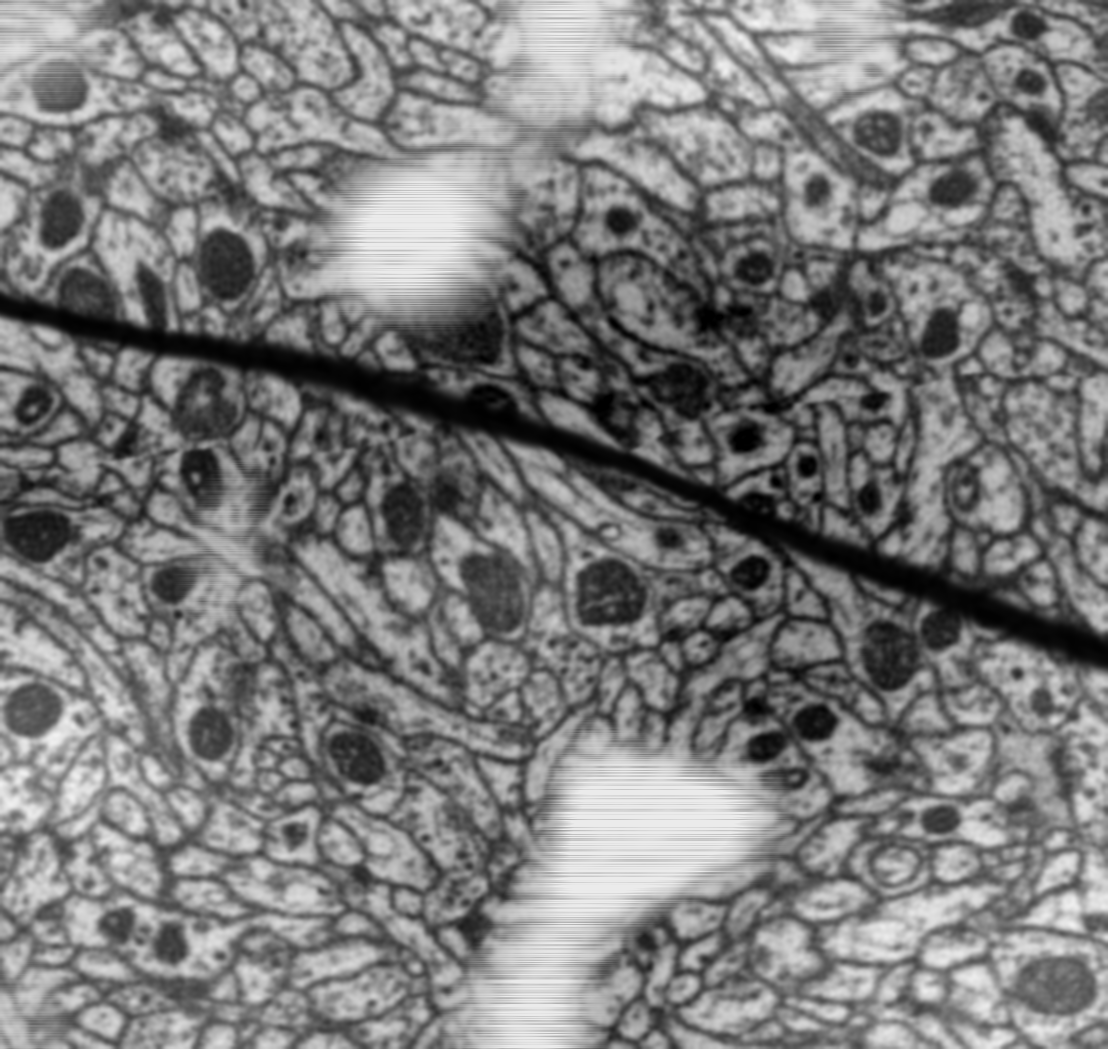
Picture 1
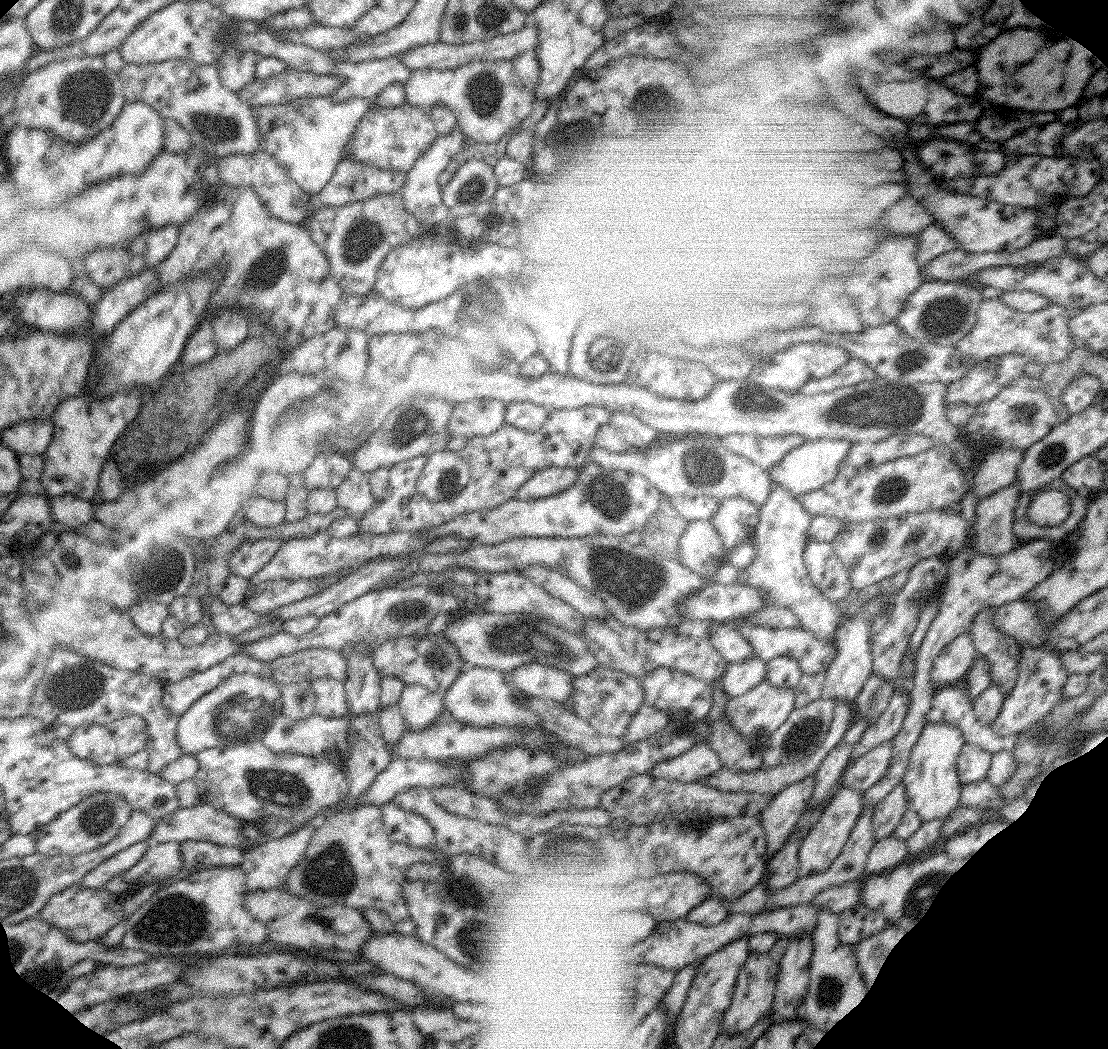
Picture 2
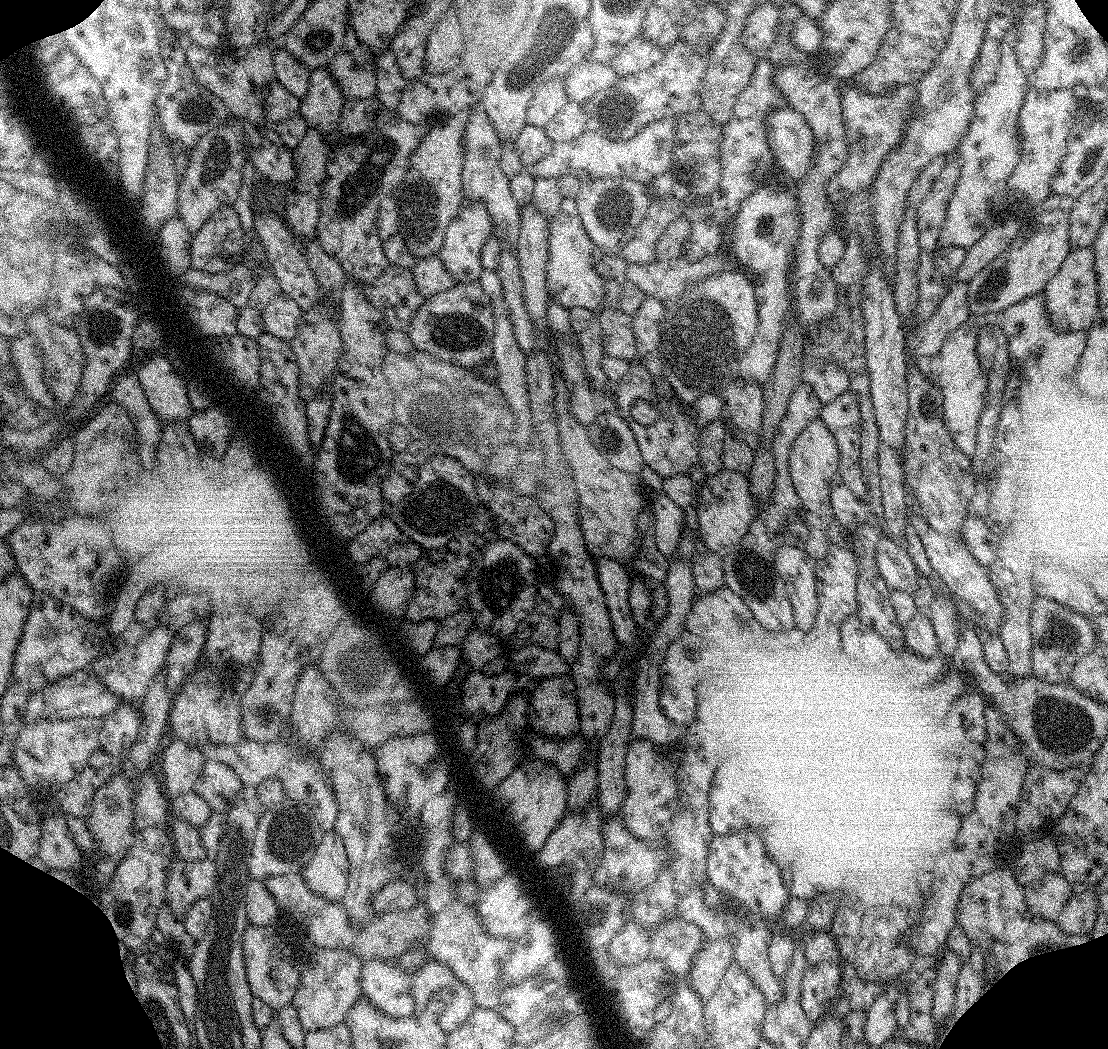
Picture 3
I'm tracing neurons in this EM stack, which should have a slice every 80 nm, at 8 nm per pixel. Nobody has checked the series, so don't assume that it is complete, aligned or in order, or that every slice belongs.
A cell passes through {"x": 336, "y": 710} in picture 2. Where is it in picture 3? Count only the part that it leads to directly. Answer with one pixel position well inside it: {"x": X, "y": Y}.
{"x": 430, "y": 279}

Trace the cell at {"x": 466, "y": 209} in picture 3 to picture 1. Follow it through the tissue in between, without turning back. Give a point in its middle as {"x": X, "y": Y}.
{"x": 274, "y": 393}

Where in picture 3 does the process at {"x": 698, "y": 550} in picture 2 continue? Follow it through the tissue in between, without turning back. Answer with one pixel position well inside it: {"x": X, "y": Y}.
{"x": 538, "y": 663}

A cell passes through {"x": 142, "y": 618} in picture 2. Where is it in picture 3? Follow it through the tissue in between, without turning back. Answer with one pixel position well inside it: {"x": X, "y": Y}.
{"x": 586, "y": 78}

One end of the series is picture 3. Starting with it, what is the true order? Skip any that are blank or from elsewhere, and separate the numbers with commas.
3, 1, 2

